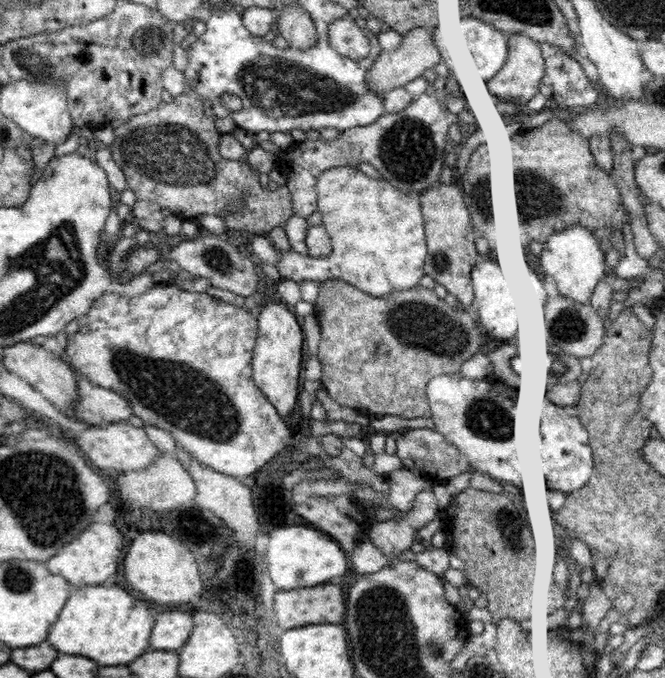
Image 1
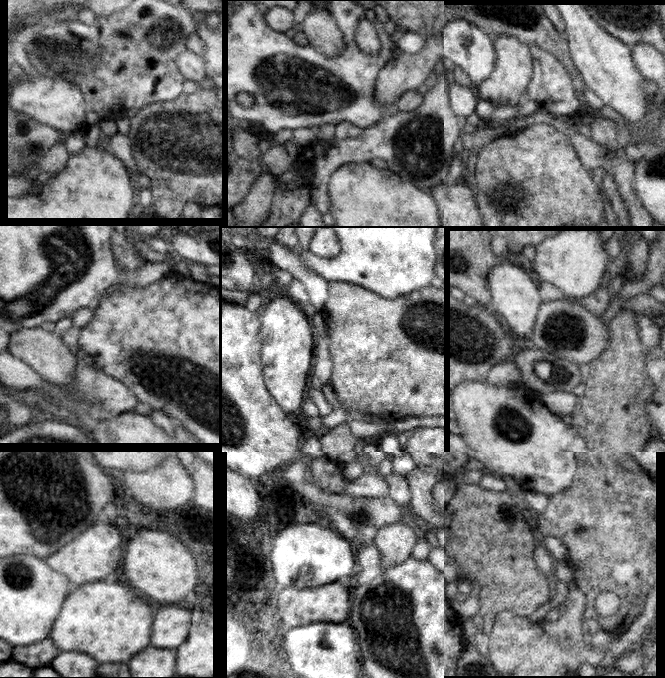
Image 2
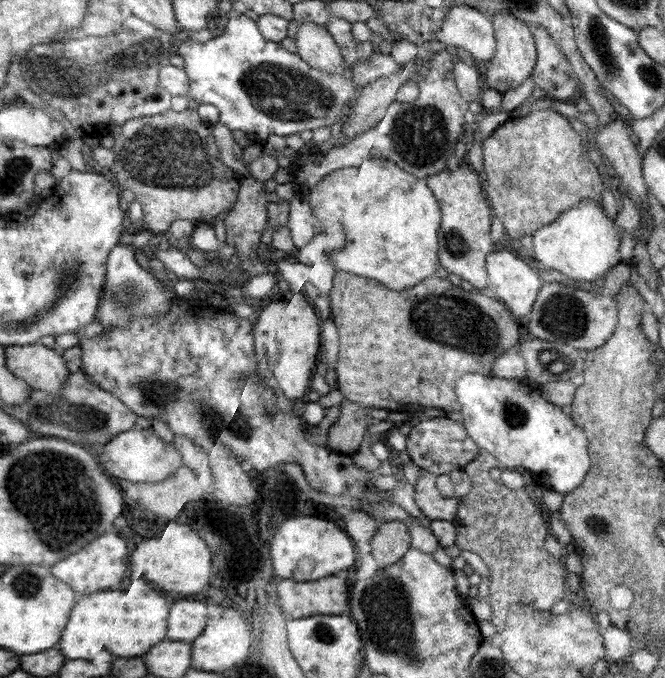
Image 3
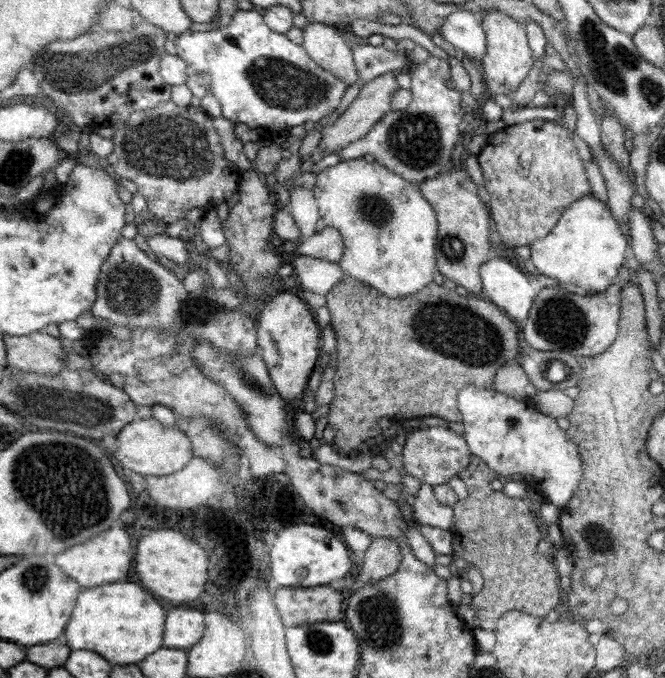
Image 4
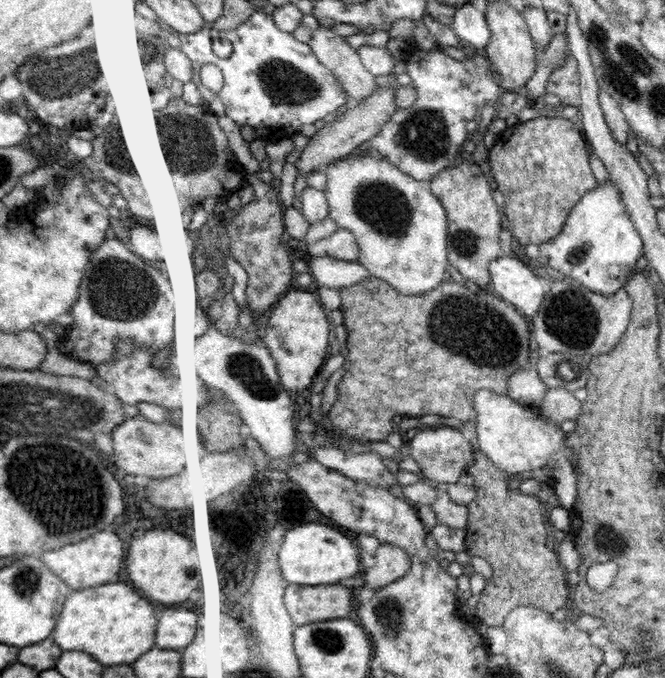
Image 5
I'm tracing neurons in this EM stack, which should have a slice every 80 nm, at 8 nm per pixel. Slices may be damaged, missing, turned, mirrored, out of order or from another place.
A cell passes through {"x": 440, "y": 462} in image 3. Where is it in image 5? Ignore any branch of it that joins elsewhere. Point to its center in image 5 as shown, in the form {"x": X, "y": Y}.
{"x": 442, "y": 453}

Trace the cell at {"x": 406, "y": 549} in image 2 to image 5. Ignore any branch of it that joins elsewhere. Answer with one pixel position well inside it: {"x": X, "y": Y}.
{"x": 392, "y": 564}

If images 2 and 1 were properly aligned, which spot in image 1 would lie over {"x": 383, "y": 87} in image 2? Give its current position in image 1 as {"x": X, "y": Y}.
{"x": 367, "y": 89}

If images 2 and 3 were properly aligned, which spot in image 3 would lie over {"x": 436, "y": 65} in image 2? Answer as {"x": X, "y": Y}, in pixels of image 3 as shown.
{"x": 434, "y": 57}

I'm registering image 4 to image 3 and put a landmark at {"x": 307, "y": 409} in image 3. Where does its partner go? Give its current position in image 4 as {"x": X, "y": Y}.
{"x": 303, "y": 417}

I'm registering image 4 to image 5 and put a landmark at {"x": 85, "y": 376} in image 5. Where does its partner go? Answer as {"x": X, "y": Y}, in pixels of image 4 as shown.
{"x": 95, "y": 374}

